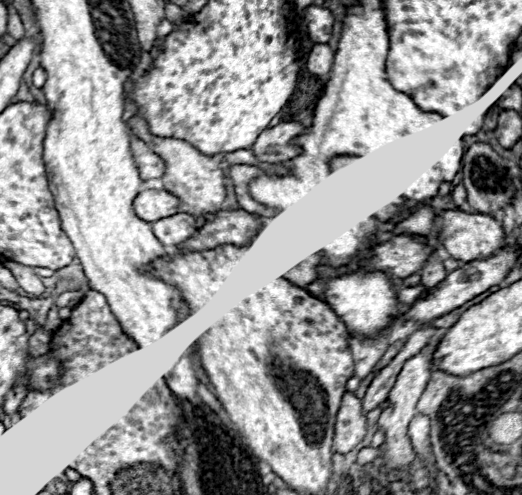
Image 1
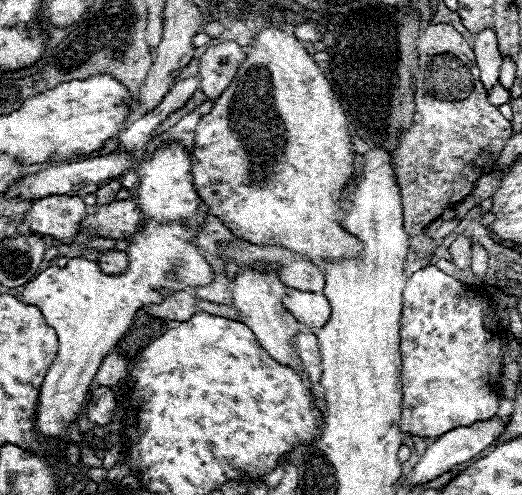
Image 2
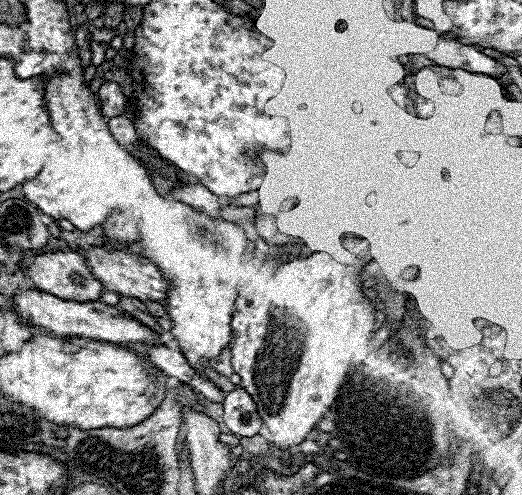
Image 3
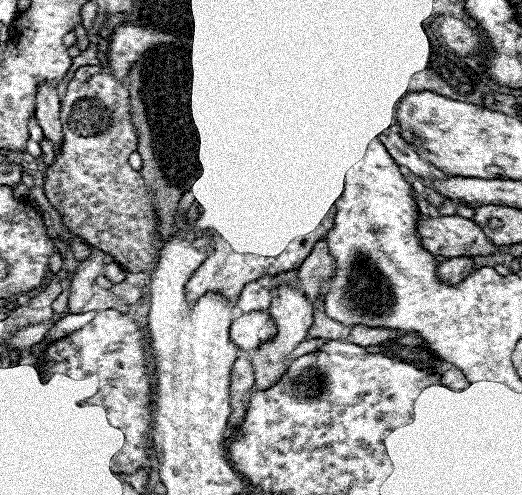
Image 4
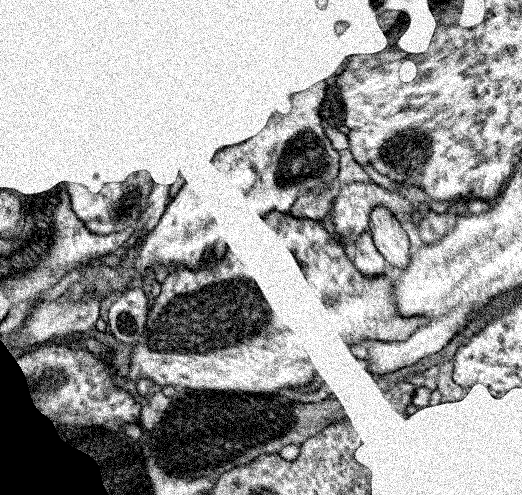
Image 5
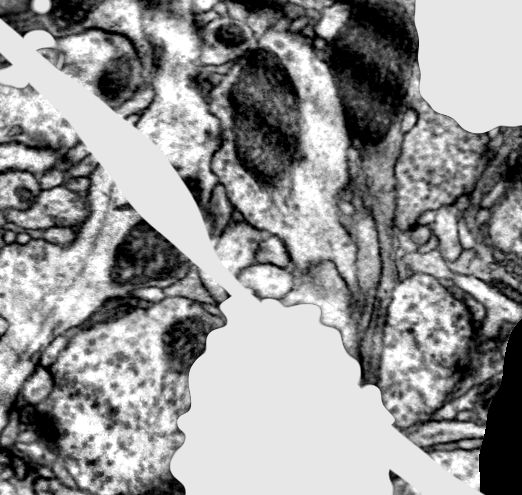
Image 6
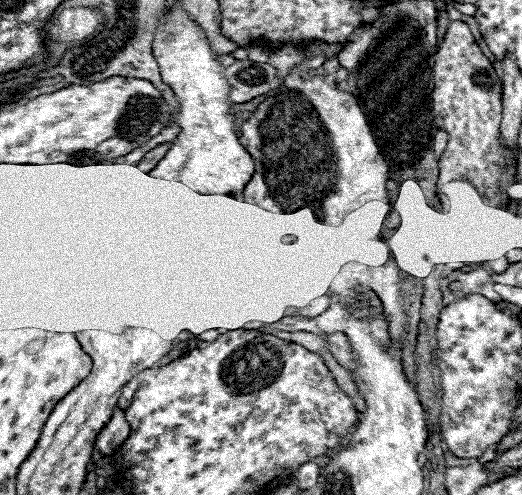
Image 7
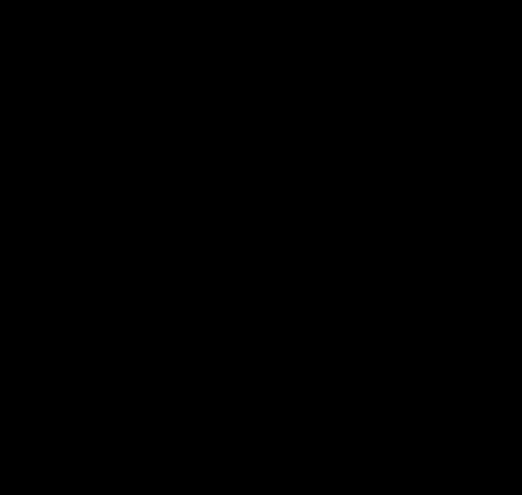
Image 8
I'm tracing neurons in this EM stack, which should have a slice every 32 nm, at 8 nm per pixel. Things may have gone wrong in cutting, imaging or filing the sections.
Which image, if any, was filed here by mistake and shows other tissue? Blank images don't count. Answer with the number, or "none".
none

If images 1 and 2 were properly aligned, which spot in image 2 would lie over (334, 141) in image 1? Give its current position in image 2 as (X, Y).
(119, 290)

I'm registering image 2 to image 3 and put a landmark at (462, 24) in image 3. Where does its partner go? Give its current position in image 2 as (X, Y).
(480, 473)

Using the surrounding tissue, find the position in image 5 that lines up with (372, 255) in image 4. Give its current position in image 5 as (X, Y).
(277, 166)

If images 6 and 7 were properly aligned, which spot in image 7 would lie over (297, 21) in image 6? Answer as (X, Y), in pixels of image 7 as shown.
(320, 54)

